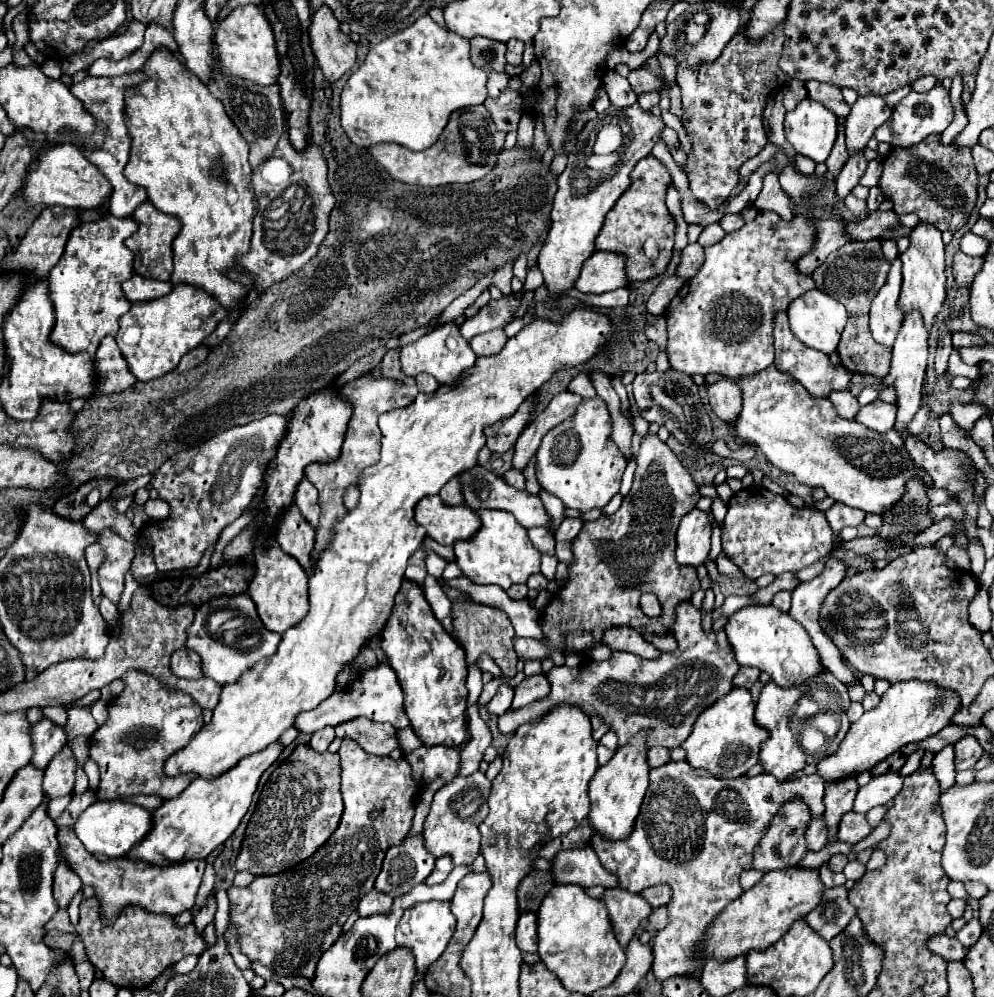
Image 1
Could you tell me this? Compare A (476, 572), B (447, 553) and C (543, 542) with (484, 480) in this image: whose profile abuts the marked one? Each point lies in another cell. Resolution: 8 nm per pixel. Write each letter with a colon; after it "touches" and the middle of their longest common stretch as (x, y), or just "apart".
A: touches (507, 512)
B: apart
C: touches (540, 526)

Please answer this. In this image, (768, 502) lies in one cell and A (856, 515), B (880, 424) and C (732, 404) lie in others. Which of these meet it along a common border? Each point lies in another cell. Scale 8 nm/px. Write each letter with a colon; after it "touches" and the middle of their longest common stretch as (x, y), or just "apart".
A: touches (828, 522)
B: apart
C: apart

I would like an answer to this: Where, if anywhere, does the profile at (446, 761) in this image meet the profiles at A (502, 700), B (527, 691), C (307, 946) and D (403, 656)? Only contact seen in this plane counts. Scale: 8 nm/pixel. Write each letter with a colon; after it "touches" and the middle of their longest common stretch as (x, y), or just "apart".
A: apart
B: apart
C: touches (411, 773)
D: touches (442, 744)

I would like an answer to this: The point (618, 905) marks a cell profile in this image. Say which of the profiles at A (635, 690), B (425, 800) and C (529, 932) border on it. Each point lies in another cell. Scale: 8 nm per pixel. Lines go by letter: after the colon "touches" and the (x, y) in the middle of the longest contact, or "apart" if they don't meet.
A: apart
B: apart
C: apart

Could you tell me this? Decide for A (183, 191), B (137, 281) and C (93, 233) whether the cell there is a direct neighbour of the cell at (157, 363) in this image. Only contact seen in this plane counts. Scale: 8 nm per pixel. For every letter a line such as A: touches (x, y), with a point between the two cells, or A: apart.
A: touches (214, 297)
B: touches (153, 299)
C: touches (120, 319)

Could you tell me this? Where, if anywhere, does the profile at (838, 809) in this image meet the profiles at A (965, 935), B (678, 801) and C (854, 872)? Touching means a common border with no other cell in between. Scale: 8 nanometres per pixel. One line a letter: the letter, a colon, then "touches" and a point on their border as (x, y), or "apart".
A: apart
B: touches (823, 801)
C: apart

